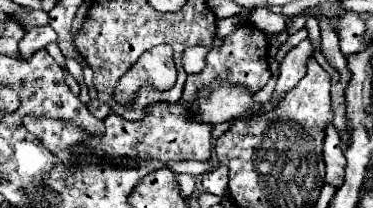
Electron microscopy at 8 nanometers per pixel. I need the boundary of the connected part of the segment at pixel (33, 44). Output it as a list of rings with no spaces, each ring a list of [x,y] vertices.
[[[50,25],[46,27],[34,27],[34,29],[26,29],[26,35],[24,39],[18,43],[18,51],[20,51],[20,57],[24,61],[30,59],[30,55],[34,55],[38,49],[44,49],[48,43],[56,41],[56,35],[54,35],[54,29]]]

